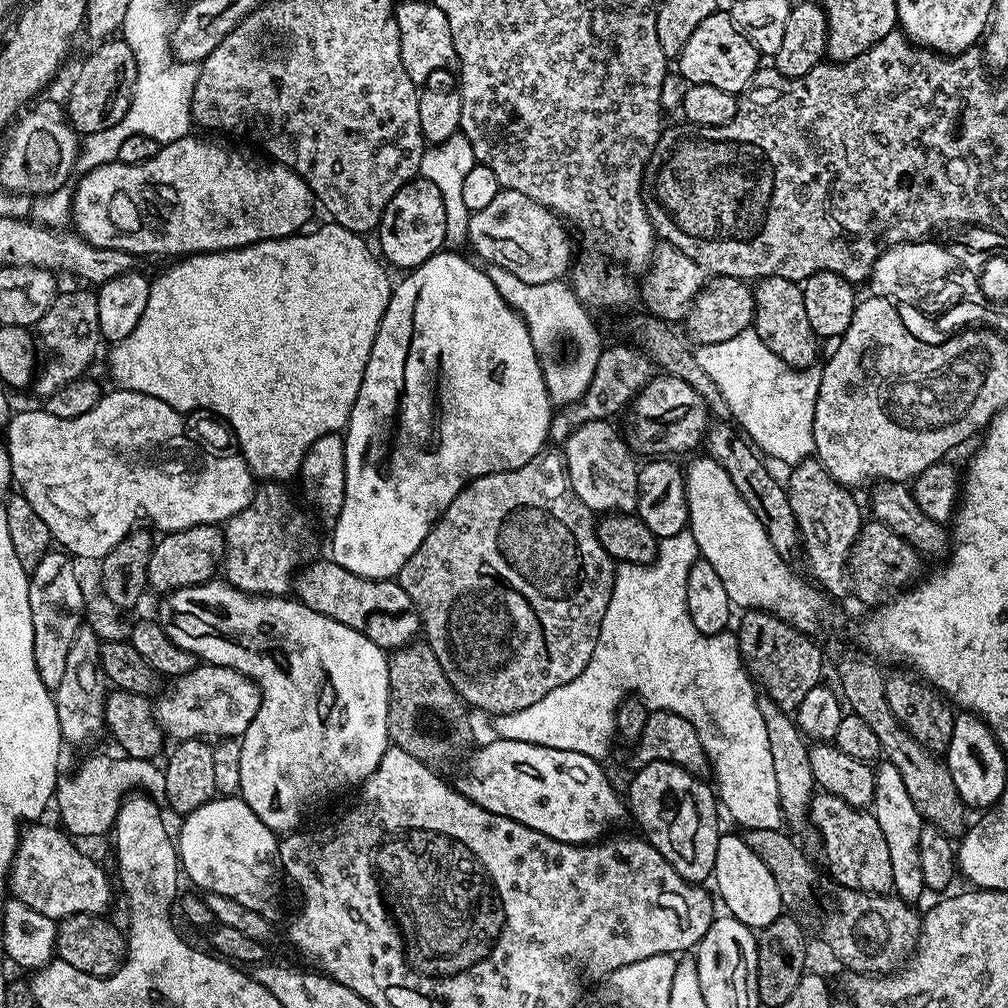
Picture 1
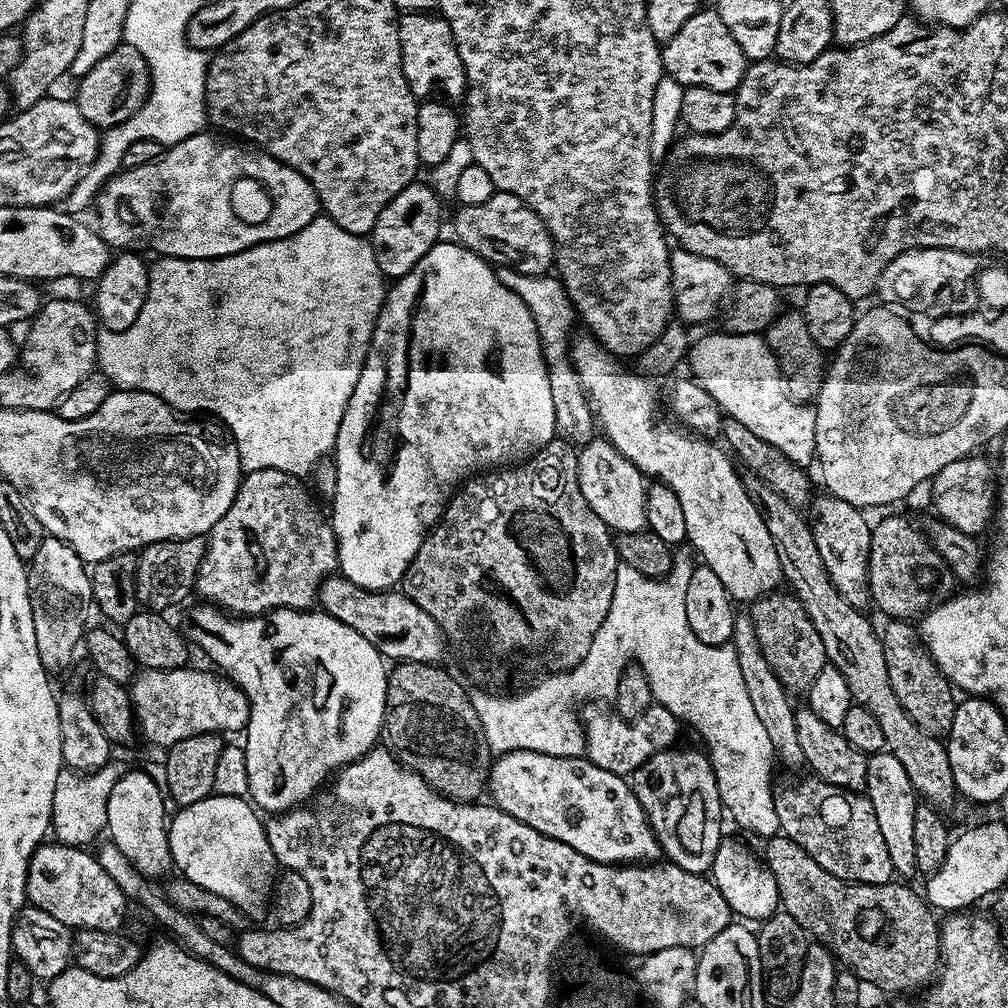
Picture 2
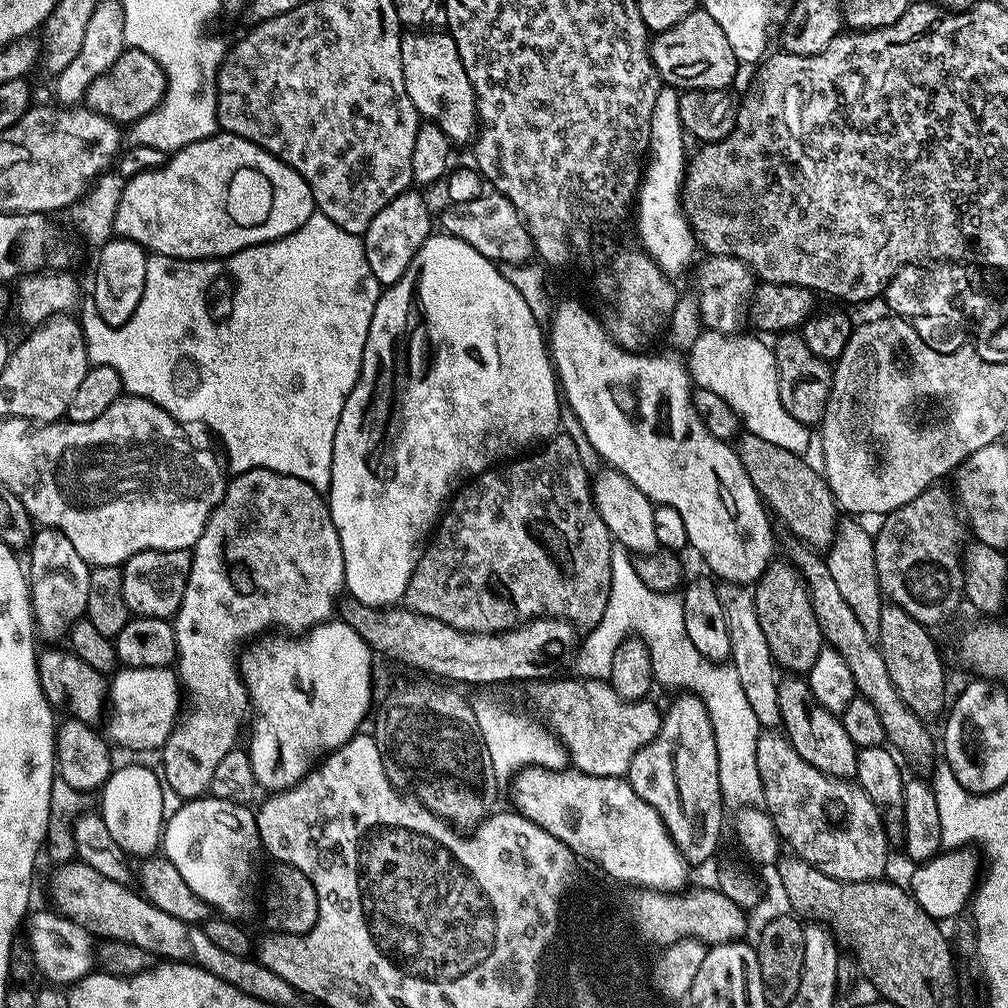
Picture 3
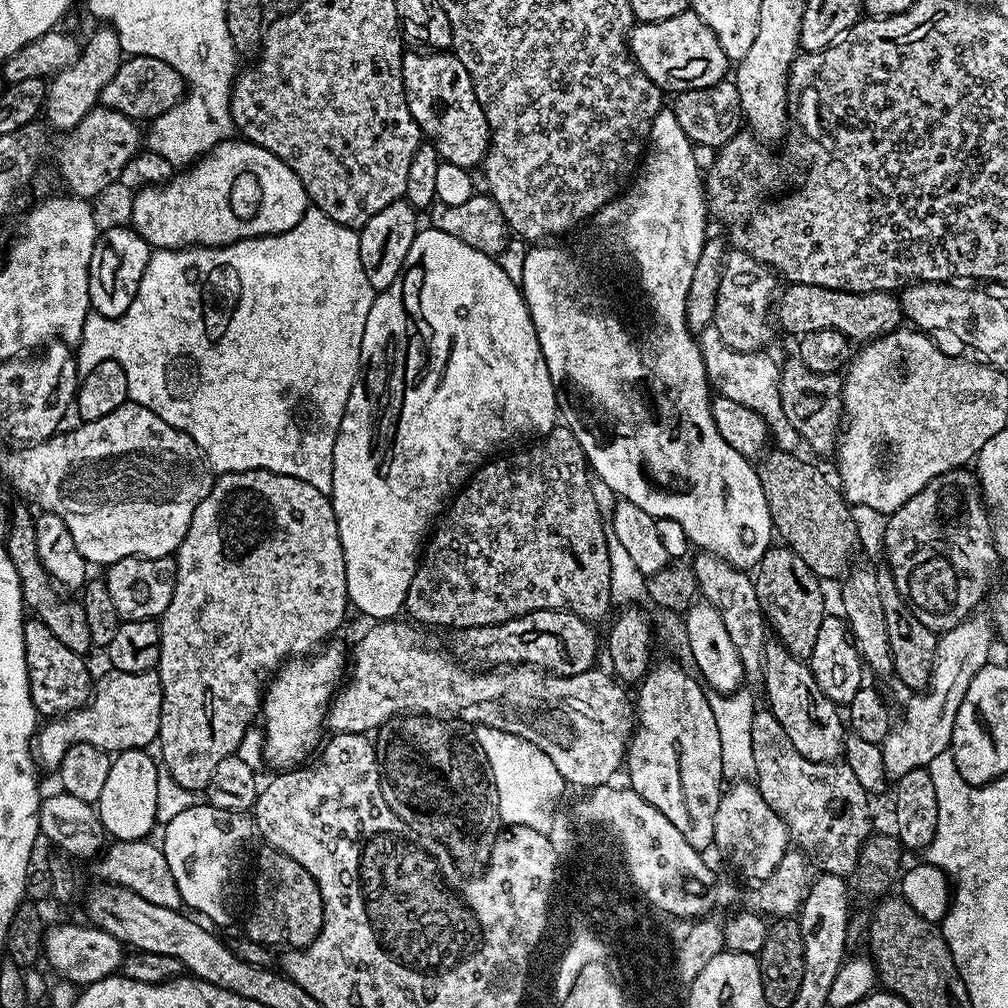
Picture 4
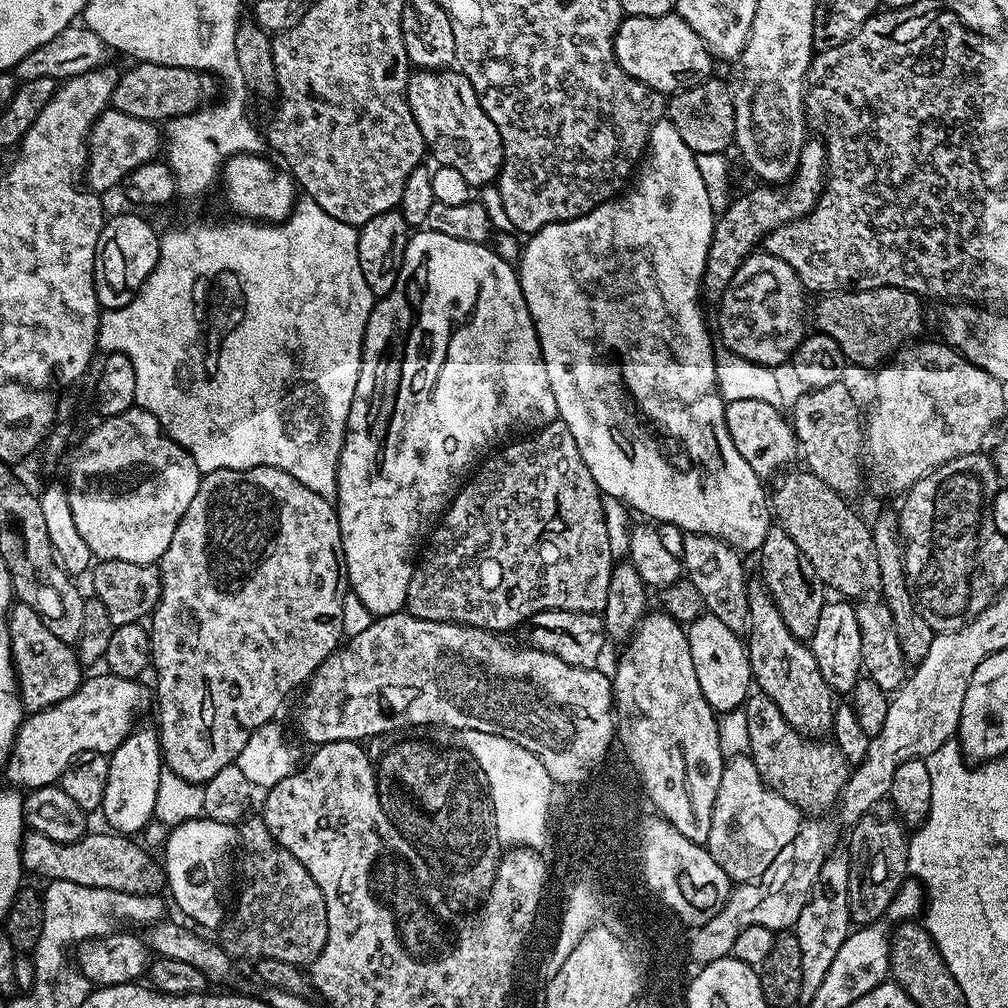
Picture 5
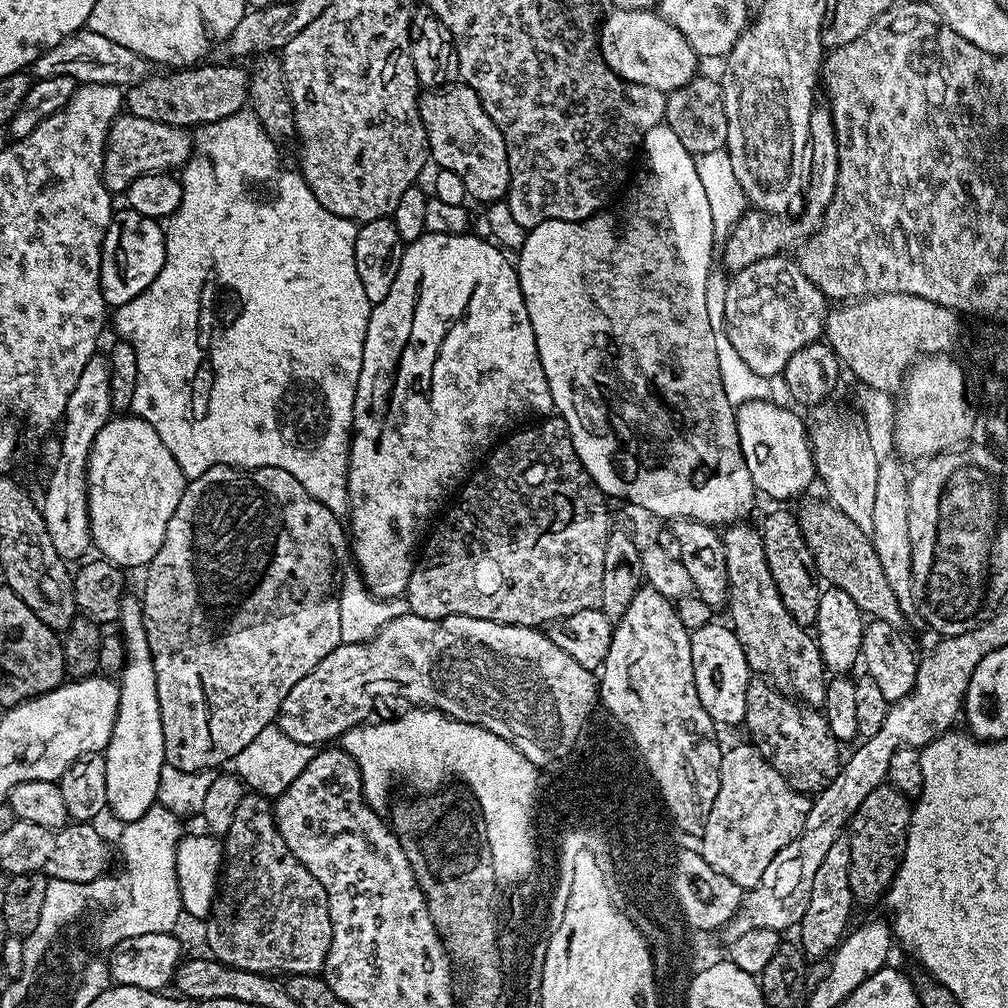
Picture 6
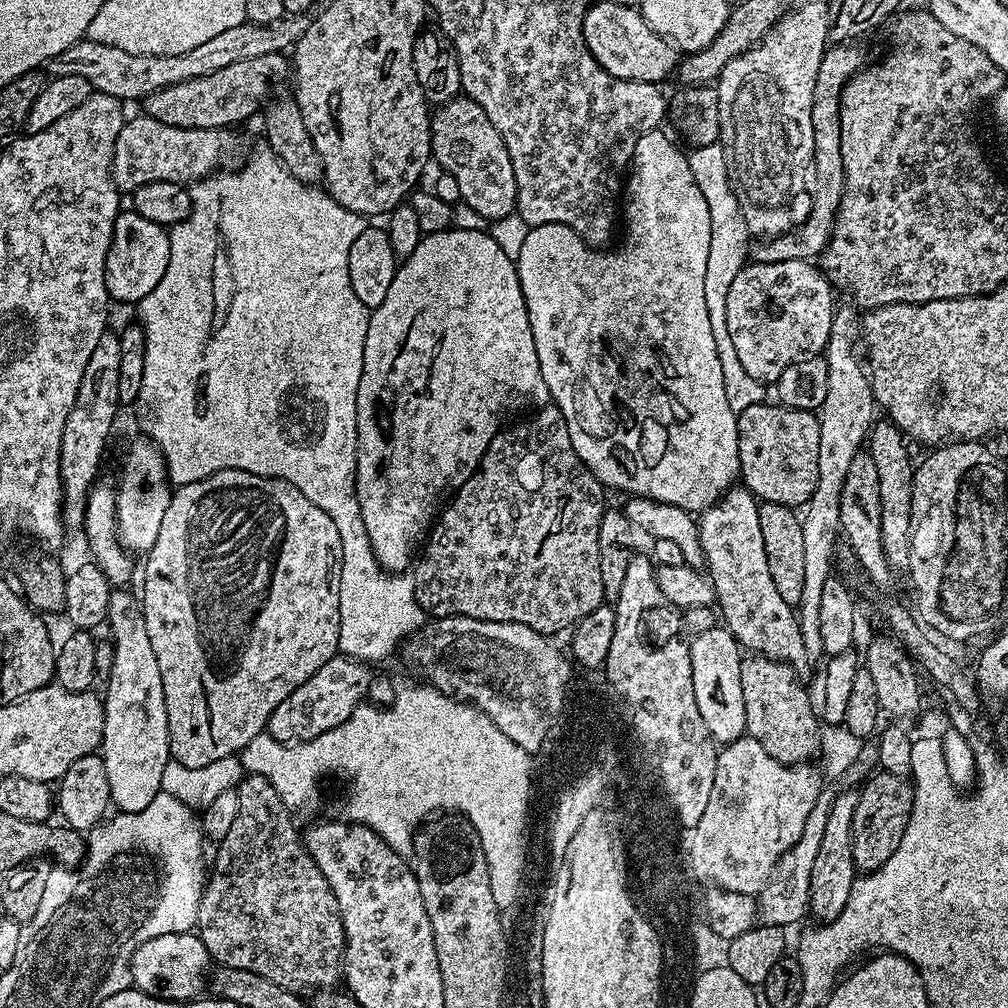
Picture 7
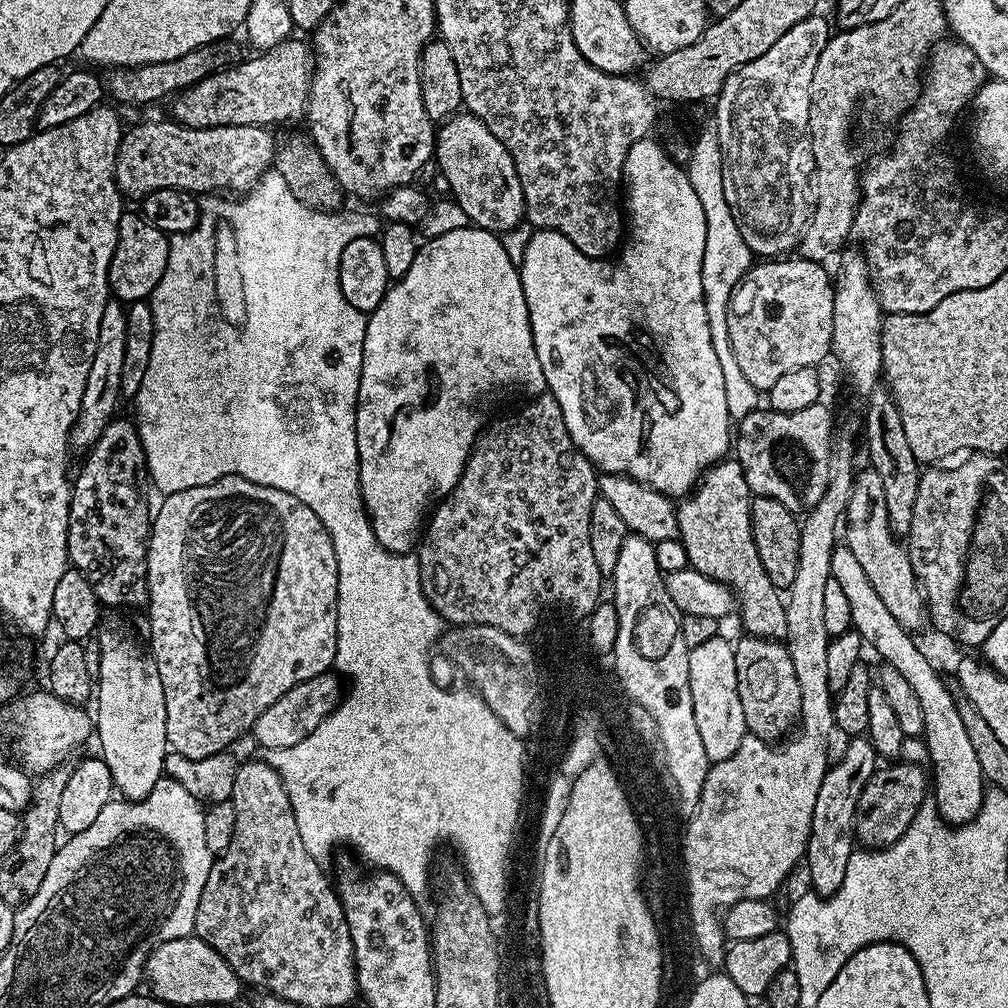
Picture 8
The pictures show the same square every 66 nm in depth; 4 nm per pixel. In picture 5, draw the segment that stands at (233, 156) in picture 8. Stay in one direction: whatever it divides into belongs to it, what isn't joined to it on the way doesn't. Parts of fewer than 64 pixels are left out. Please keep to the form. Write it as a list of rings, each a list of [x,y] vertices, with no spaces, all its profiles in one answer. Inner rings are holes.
[[[109,106],[94,122],[88,145],[86,184],[93,192],[105,194],[112,187],[123,185],[130,170],[138,170],[146,162],[157,159],[162,152],[162,132],[151,120],[133,118]]]

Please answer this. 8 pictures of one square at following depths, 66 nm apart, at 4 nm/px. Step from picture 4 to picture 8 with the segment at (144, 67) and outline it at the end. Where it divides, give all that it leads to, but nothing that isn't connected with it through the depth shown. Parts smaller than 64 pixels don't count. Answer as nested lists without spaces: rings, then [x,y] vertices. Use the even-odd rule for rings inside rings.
[[[297,38],[283,40],[278,46],[261,51],[253,60],[244,60],[233,68],[221,67],[206,78],[199,80],[192,88],[185,88],[171,101],[171,119],[177,124],[191,128],[213,128],[214,126],[246,126],[259,124],[288,124],[291,120],[305,119],[308,111],[308,95],[312,85],[312,76],[316,73],[316,53],[311,43],[304,44]]]

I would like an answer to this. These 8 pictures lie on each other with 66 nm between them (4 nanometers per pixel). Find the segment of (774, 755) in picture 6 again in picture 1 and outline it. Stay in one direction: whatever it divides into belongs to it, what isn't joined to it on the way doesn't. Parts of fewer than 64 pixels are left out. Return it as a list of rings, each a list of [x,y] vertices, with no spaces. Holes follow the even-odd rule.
[[[821,791],[813,795],[810,805],[810,821],[816,827],[820,840],[824,843],[824,860],[828,863],[828,872],[833,876],[835,883],[842,888],[852,888],[854,872],[856,872],[856,860],[890,860],[886,856],[886,837],[882,835],[882,829],[878,827],[875,815],[863,808],[855,808],[842,798],[834,794]]]

